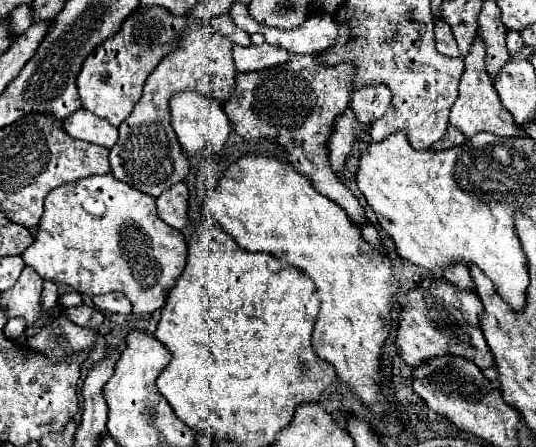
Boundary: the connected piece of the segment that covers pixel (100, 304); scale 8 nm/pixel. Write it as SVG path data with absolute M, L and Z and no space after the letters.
M106 293L106 295L98 295L92 297L94 307L100 311L108 311L108 313L120 313L120 315L128 315L132 311L130 301L122 295L122 293Z

